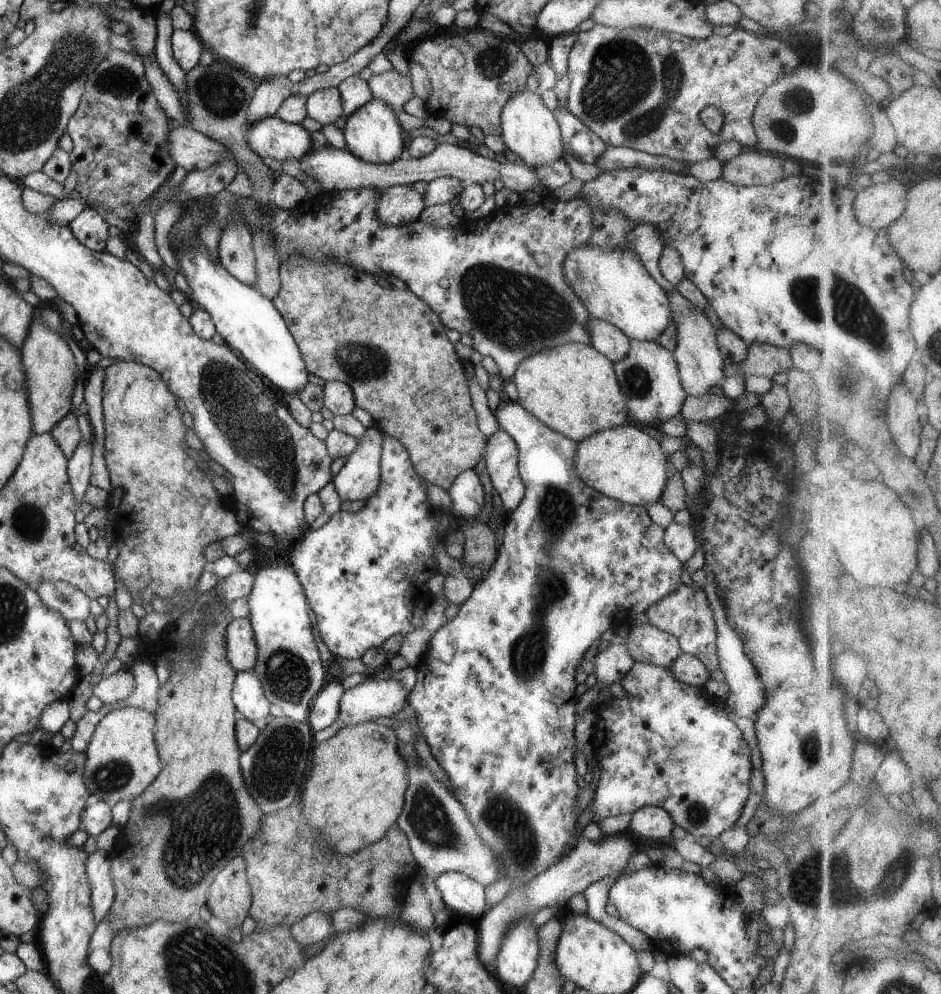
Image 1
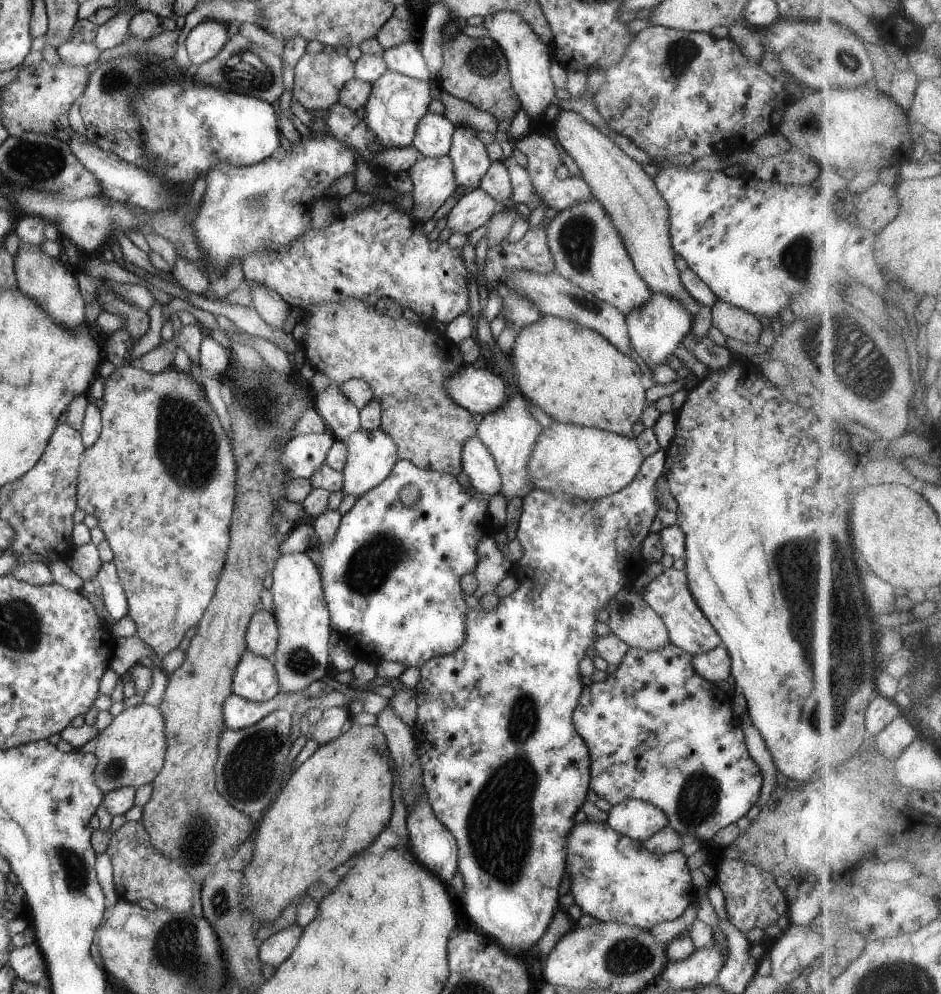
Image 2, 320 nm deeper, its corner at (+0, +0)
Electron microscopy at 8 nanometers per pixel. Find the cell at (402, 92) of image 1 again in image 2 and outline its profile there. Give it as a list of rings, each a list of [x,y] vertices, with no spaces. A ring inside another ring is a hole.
[[[418,39],[386,49],[383,59],[387,68],[415,79],[430,80],[429,70],[418,45]]]

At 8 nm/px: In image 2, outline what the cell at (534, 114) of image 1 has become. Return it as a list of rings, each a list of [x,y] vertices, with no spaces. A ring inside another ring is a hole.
[[[509,10],[496,11],[494,14],[484,17],[482,26],[487,30],[487,36],[499,44],[504,56],[507,58],[507,69],[510,75],[512,90],[516,98],[518,98],[521,108],[528,112],[530,118],[543,116],[545,110],[557,98],[557,88],[554,86],[551,77],[551,64],[553,62],[549,45],[543,43],[540,36],[531,28],[530,23],[527,23],[527,20],[523,19],[522,15],[519,15],[518,12]]]

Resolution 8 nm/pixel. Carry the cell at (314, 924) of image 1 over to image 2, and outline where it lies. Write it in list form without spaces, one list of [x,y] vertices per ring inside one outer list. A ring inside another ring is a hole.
[[[294,924],[258,942],[262,964],[278,968],[294,952],[302,933],[303,928]]]

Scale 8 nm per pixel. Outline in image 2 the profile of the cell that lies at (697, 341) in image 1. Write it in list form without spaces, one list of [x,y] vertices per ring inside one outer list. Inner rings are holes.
[[[561,110],[558,113],[558,116],[555,118],[555,122],[554,122],[554,136],[555,136],[555,140],[558,142],[560,146],[562,146],[563,150],[566,151],[574,159],[576,166],[579,168],[580,177],[586,181],[586,184],[588,184],[588,186],[590,186],[593,197],[595,199],[598,199],[602,203],[602,206],[606,209],[606,212],[608,216],[611,218],[613,225],[616,227],[616,230],[620,233],[620,236],[624,241],[626,250],[628,251],[628,254],[631,256],[631,259],[633,260],[636,270],[639,272],[639,275],[646,281],[646,284],[649,286],[649,289],[652,292],[661,292],[673,296],[676,300],[682,302],[682,304],[693,314],[693,320],[694,320],[695,315],[698,313],[698,310],[700,310],[701,304],[697,300],[694,300],[694,298],[692,298],[692,296],[688,294],[688,291],[682,286],[679,277],[680,270],[675,263],[676,254],[671,245],[671,236],[669,231],[670,219],[669,219],[668,203],[664,200],[662,193],[658,190],[658,188],[656,188],[653,178],[650,175],[646,174],[646,172],[642,169],[642,165],[640,165],[638,161],[626,155],[626,153],[624,153],[618,147],[618,145],[614,143],[614,141],[612,141],[612,139],[609,136],[606,136],[599,128],[596,128],[596,126],[594,126],[586,117],[583,117],[580,113],[577,113],[576,111]]]

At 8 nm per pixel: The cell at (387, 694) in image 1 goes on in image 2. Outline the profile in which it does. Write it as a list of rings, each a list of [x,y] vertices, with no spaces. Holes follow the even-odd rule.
[[[328,708],[323,711],[320,720],[317,720],[312,726],[307,726],[308,738],[312,738],[319,745],[326,744],[342,734],[345,728],[349,728],[352,721],[351,717],[346,708]]]

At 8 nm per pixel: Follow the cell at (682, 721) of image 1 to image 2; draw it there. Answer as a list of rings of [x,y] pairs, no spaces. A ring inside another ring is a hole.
[[[672,643],[653,651],[629,647],[616,672],[609,674],[602,682],[592,681],[592,684],[583,686],[578,704],[572,713],[574,728],[584,739],[589,750],[590,788],[596,792],[598,797],[604,797],[611,805],[618,804],[624,799],[640,799],[649,802],[664,812],[668,817],[669,826],[686,840],[698,839],[703,845],[710,846],[711,838],[718,831],[729,824],[737,823],[742,817],[746,817],[750,808],[759,802],[761,786],[763,785],[762,773],[756,761],[750,756],[742,727],[738,717],[732,711],[731,704],[732,697],[728,692],[720,689],[716,683],[702,678],[694,668],[693,656],[680,647]]]

